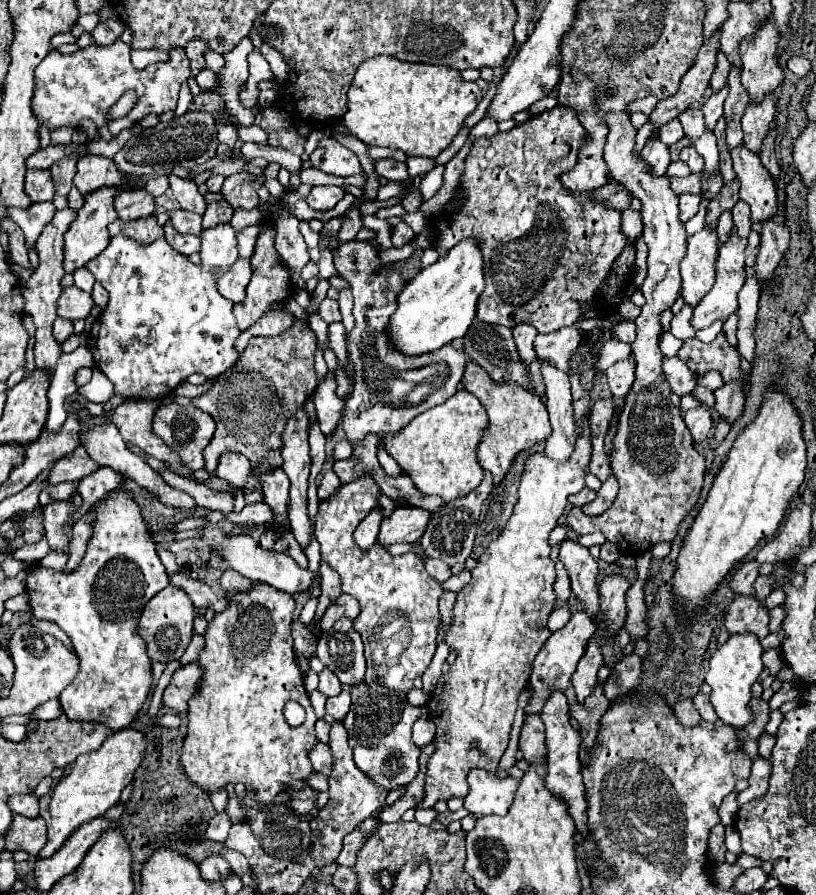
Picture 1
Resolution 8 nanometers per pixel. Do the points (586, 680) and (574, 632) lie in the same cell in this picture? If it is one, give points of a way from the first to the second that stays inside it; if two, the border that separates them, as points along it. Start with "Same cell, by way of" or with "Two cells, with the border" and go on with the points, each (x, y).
Two cells, with the border (577, 703), (577, 696), (574, 686), (572, 686), (571, 677), (576, 671), (582, 656), (586, 653), (589, 641), (597, 636)

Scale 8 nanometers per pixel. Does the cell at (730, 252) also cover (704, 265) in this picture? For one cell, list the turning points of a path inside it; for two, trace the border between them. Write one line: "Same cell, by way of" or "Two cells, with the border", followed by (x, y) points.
Two cells, with the border (694, 308), (708, 294), (715, 282), (715, 265), (719, 247)

